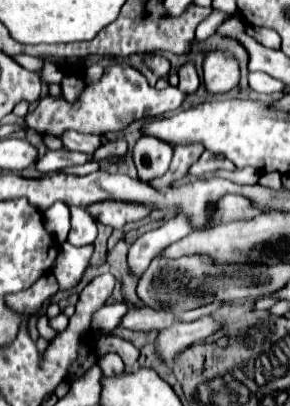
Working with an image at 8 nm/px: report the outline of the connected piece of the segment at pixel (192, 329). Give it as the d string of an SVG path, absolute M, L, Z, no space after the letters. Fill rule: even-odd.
M211 315L201 317L197 321L191 321L191 323L175 323L175 327L159 331L157 353L165 363L169 363L189 343L217 333L219 325L221 323L217 323L217 319Z

